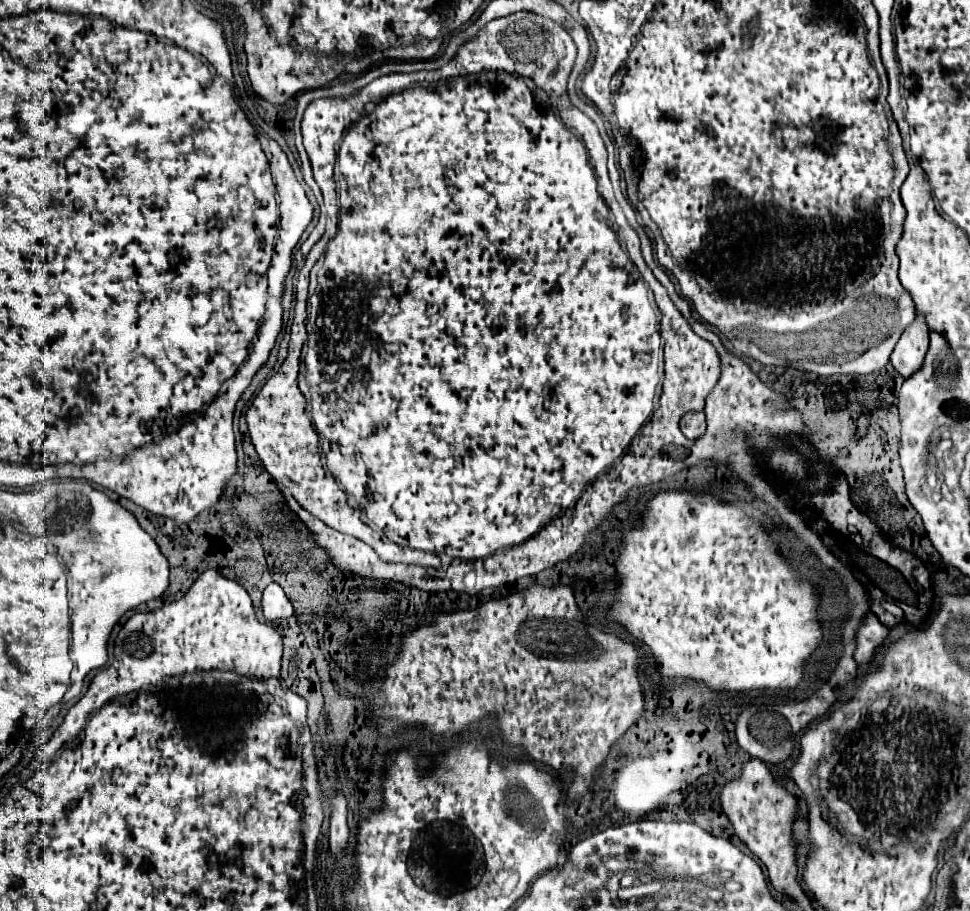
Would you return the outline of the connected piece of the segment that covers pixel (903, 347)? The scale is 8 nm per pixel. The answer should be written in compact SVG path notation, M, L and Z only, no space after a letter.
M918 313L914 323L908 325L908 329L904 329L890 361L902 377L910 377L914 371L922 367L926 349L928 349L928 325L924 325L924 317L920 317Z

